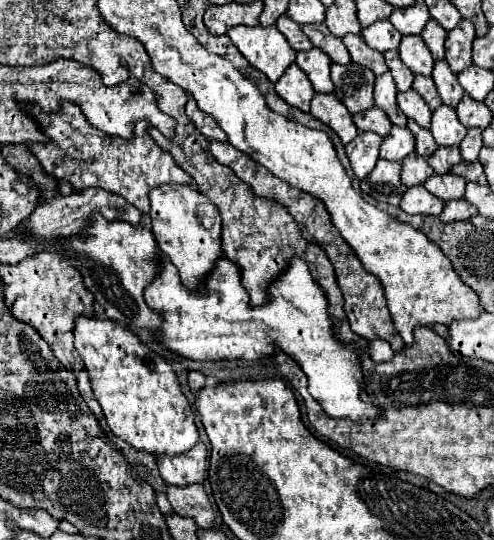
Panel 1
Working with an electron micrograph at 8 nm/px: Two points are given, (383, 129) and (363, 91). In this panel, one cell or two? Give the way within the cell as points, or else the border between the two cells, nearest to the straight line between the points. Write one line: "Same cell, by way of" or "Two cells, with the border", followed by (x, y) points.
Two cells, with the border (352, 115), (358, 114), (359, 112), (365, 112), (365, 110), (369, 110), (369, 108), (372, 108), (374, 105)

